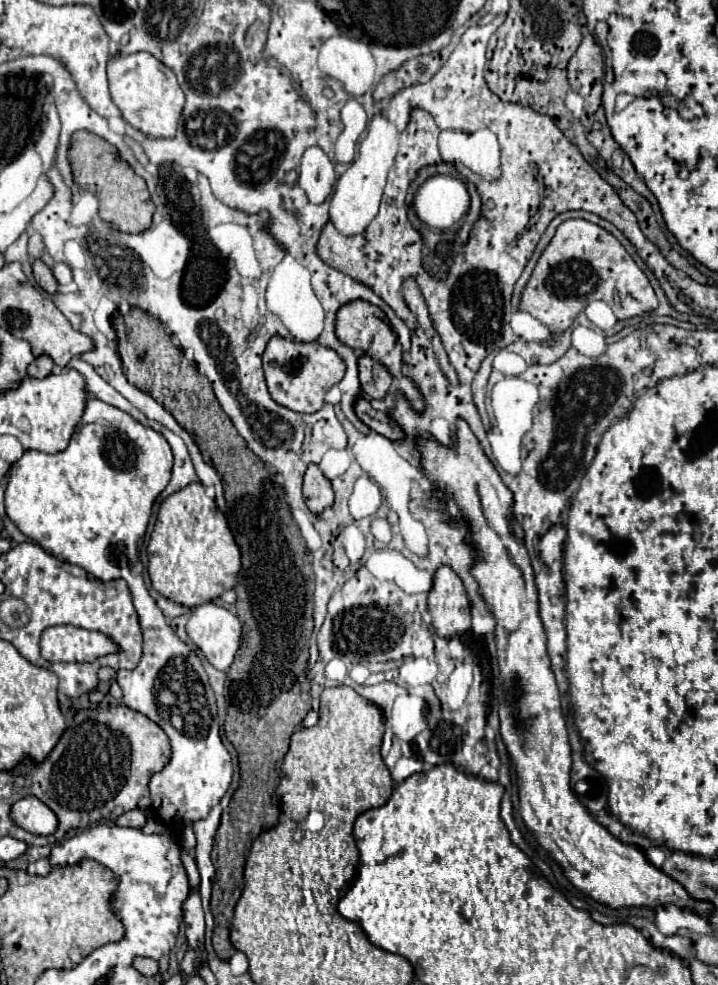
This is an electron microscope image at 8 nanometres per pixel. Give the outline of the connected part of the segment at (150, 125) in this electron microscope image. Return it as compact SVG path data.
M148 52L130 56L116 54L108 62L108 80L112 100L132 128L138 128L152 138L174 138L184 108L184 92L180 90L178 80L170 68L166 68Z

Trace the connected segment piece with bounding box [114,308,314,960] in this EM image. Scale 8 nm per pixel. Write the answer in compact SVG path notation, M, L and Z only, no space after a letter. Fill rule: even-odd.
M132 308L128 314L118 316L114 320L114 328L118 334L118 352L120 352L120 358L124 364L124 374L128 378L128 382L134 384L138 390L150 394L154 400L158 400L158 404L162 404L178 420L178 424L186 432L190 432L190 436L198 444L204 460L208 464L212 464L212 468L224 480L226 518L228 518L230 530L236 538L236 544L242 552L242 568L238 572L234 588L238 594L236 616L238 616L238 620L242 620L244 634L242 634L242 650L238 650L238 656L234 658L234 664L228 670L228 680L226 680L228 716L224 722L226 738L234 744L234 748L238 752L240 786L230 800L230 810L228 808L223 810L211 852L211 859L216 868L216 878L214 878L214 886L212 886L212 902L210 902L212 914L216 920L216 934L214 934L212 942L214 942L216 954L222 960L228 960L236 952L236 948L230 944L230 940L224 932L230 926L230 920L224 914L224 910L234 910L234 906L242 894L244 862L246 862L252 842L258 838L260 832L276 826L276 822L278 822L280 806L276 802L274 792L280 782L280 764L288 752L290 734L296 730L296 726L302 722L302 718L306 716L306 712L310 708L310 706L294 706L294 692L286 692L286 690L290 690L290 684L294 684L294 680L290 680L290 676L298 676L298 672L294 672L294 668L302 668L302 664L294 664L294 660L298 656L296 648L298 648L298 640L300 640L302 614L304 614L306 602L312 598L312 592L314 592L312 560L310 560L306 542L300 534L300 528L290 514L290 506L286 504L282 486L276 484L276 480L268 472L266 464L262 460L258 460L258 456L254 456L254 452L250 452L246 448L246 442L242 440L242 436L238 436L238 432L234 432L234 424L226 416L226 412L222 412L222 408L210 388L210 382L184 358L182 350L172 344L164 326L156 318L146 314L144 310ZM282 692L286 692L286 696L282 696L282 700L278 700L278 704L274 704L274 700Z

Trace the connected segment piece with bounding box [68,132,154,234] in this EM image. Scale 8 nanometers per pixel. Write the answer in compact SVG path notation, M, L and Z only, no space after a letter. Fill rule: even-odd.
M74 132L70 140L70 152L68 160L72 166L72 178L74 182L86 190L92 192L100 202L100 218L108 224L118 226L122 232L144 232L152 224L154 204L150 200L150 192L146 188L146 182L132 172L128 164L124 164L112 144L102 140L100 136L92 132Z

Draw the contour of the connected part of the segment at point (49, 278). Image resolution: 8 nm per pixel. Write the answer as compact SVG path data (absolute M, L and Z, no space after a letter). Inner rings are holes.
M34 260L32 270L34 270L34 280L36 280L48 294L56 294L56 292L58 292L58 282L56 282L52 270L50 270L42 260Z

